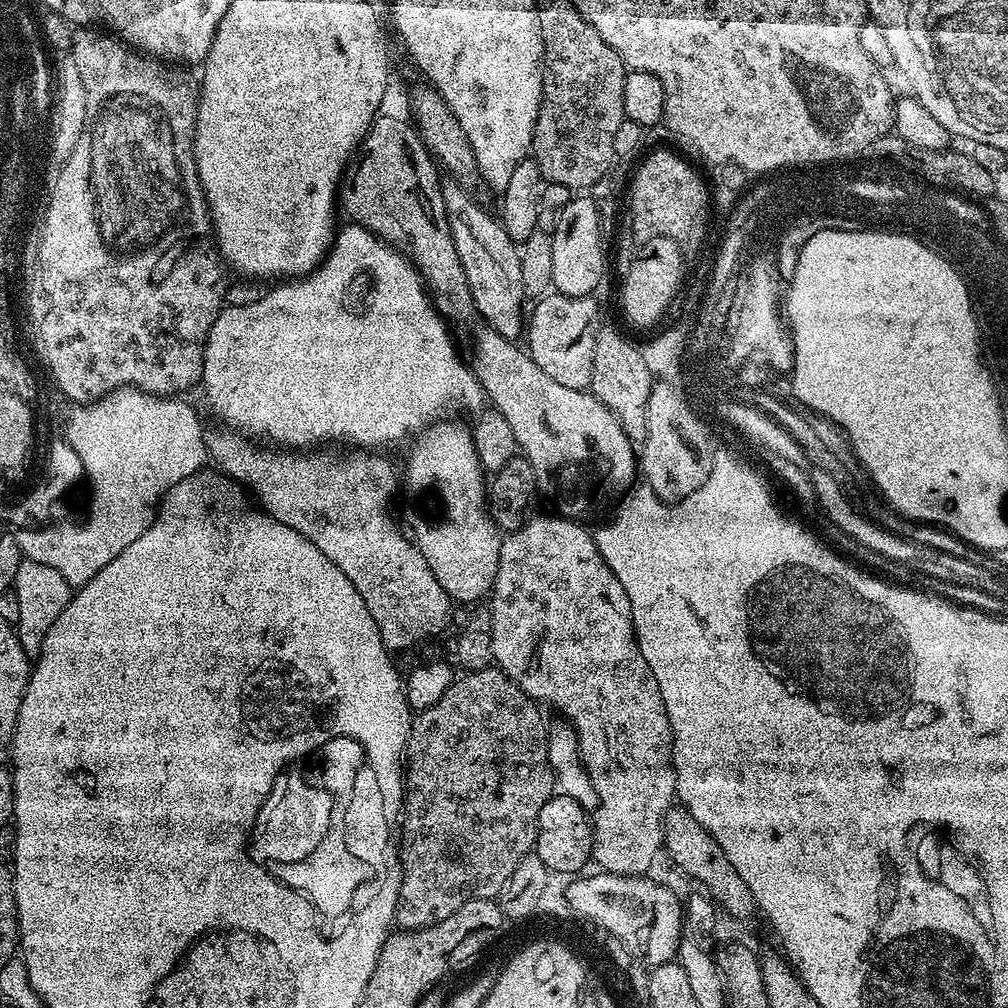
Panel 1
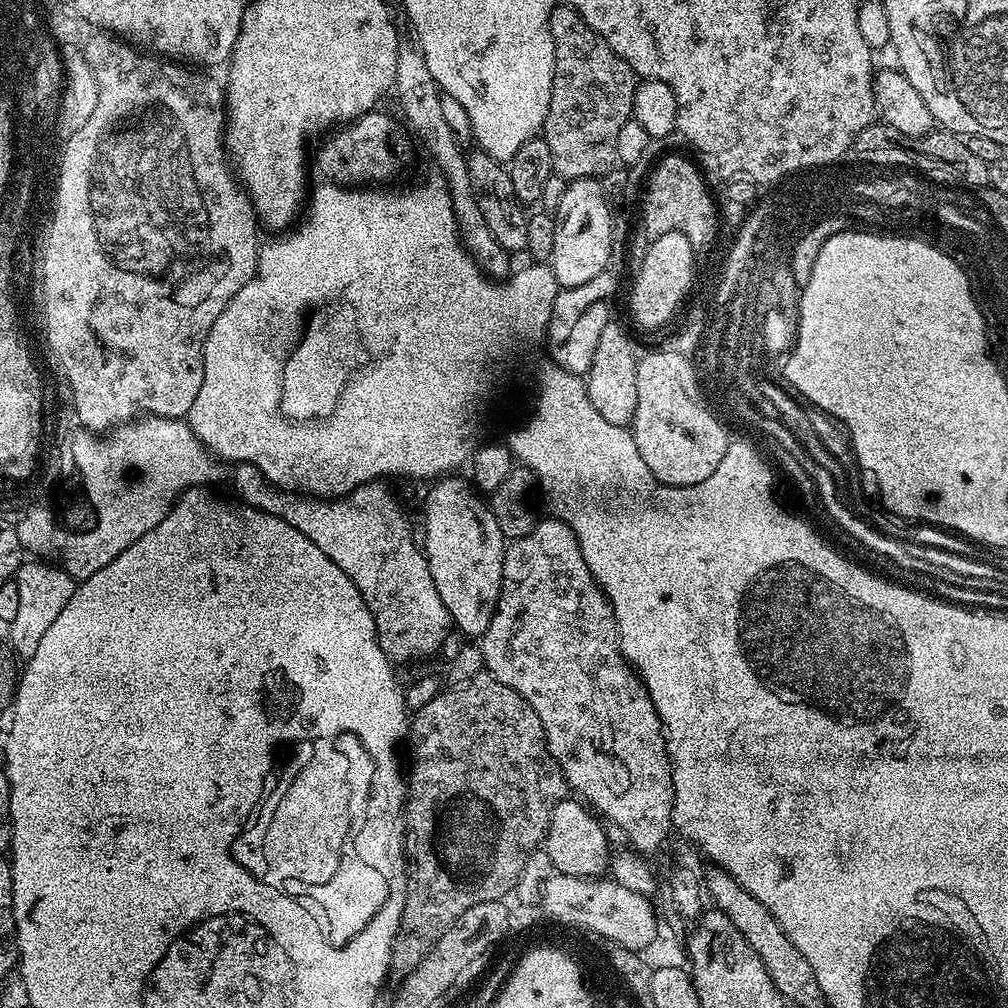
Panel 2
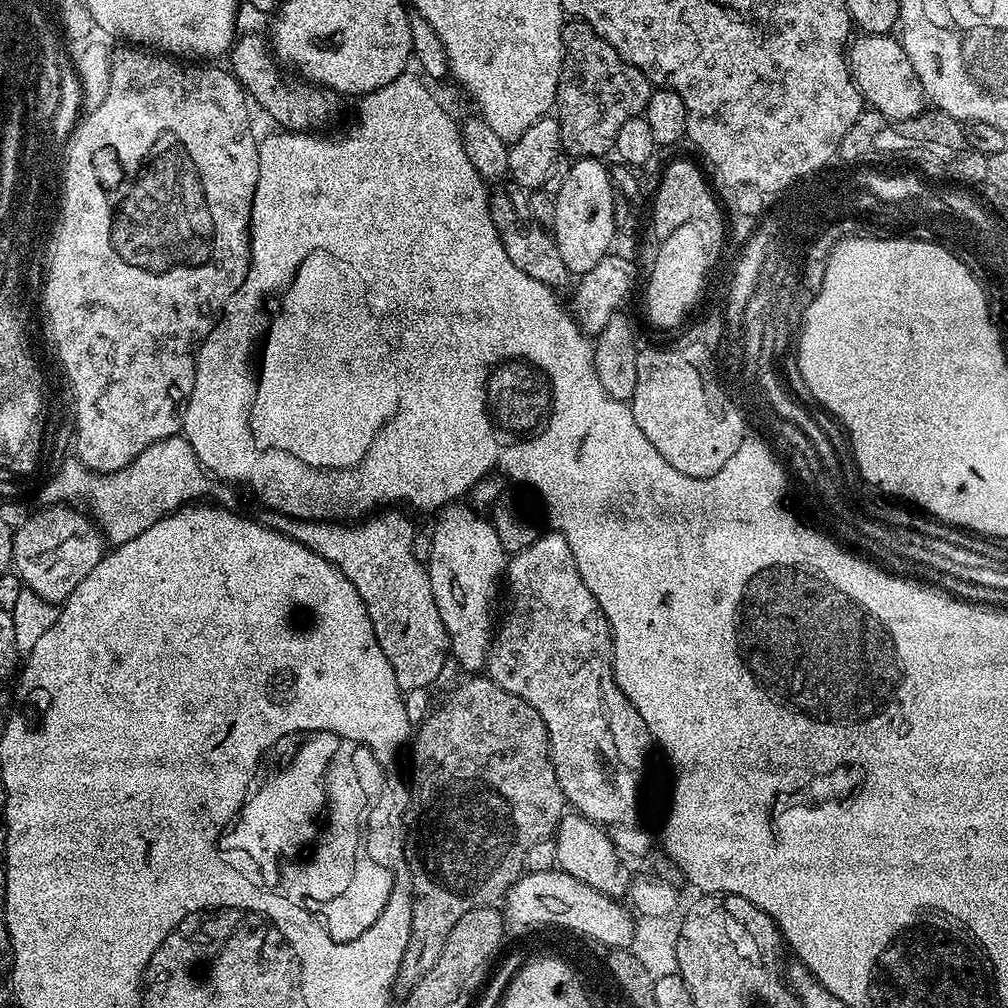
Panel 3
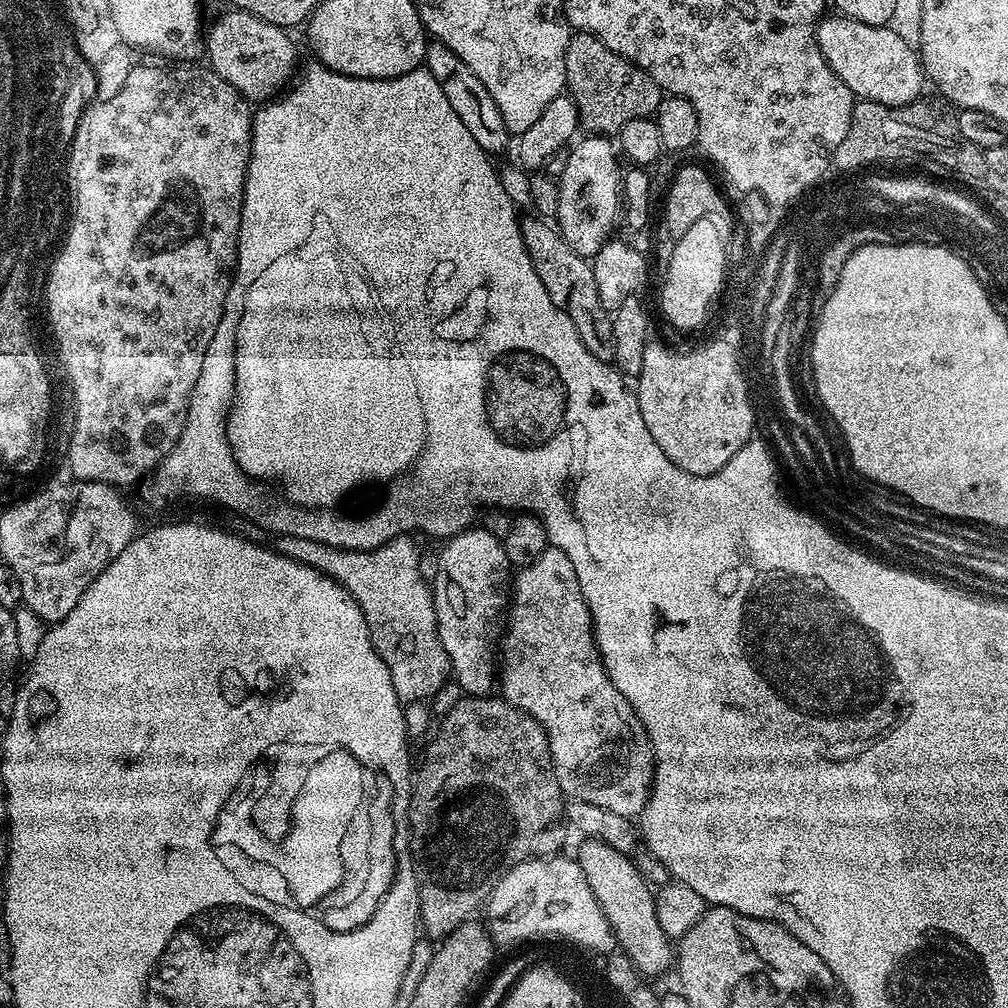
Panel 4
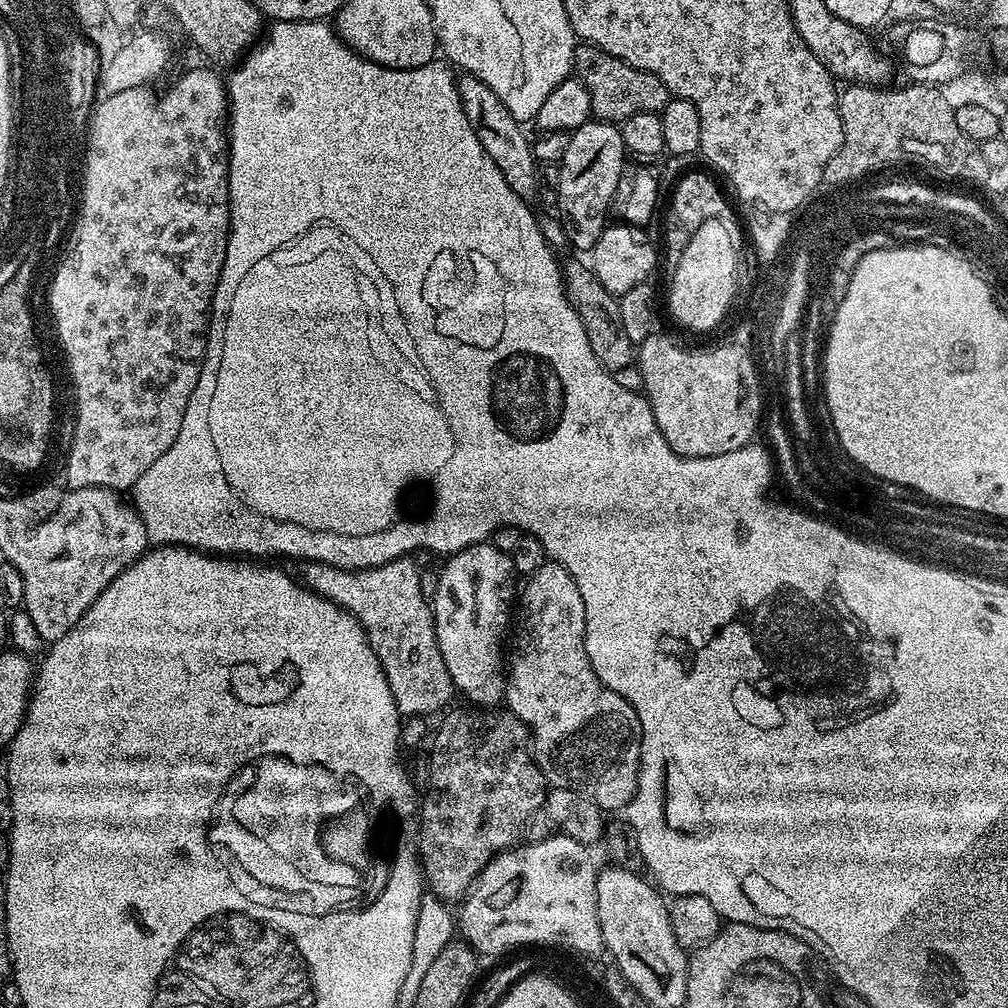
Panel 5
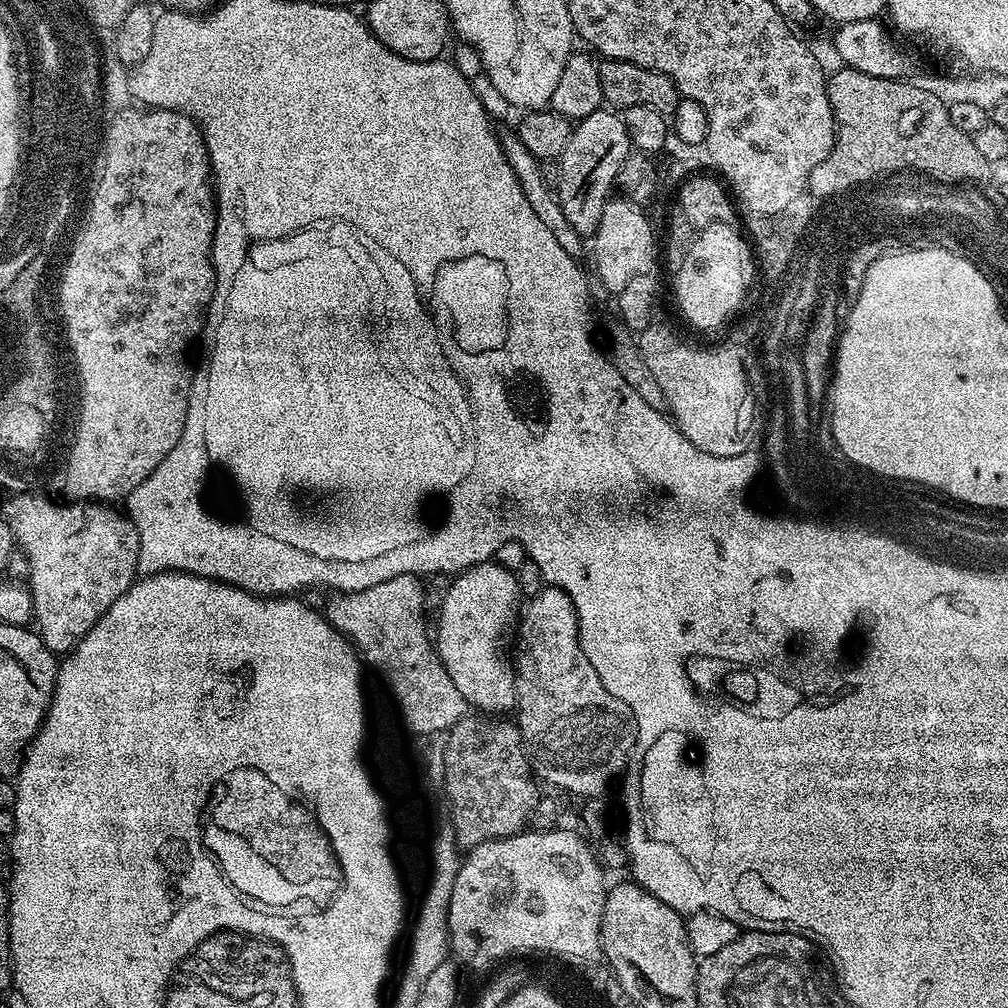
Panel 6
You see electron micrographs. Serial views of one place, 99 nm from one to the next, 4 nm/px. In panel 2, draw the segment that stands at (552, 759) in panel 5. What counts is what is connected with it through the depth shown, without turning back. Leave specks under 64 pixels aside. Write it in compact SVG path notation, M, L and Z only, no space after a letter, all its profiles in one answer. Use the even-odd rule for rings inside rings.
M555 518L541 519L534 530L526 534L526 538L518 538L505 547L500 597L490 618L490 626L479 637L478 649L484 659L487 675L498 678L502 686L510 686L510 690L515 692L520 688L520 668L526 668L528 674L524 678L528 680L528 686L532 686L534 692L542 692L526 694L526 702L534 706L534 714L544 716L544 706L560 706L560 710L556 710L552 728L556 732L556 738L564 740L566 748L550 750L550 754L564 771L569 789L601 817L609 816L616 820L617 826L628 835L629 842L638 851L654 851L667 838L668 832L673 831L672 761L668 759L664 724L656 713L648 687L640 681L635 668L620 652L620 636L616 632L614 610L598 581L590 574L586 558L582 558L580 543L574 530L570 530L570 526L566 526L564 521ZM510 578L530 578L522 580L522 584L526 586L518 588L524 590L520 594L522 600L518 600L522 618L520 632L514 624L516 600L512 614L510 596L512 592L516 592L516 586L510 588Z

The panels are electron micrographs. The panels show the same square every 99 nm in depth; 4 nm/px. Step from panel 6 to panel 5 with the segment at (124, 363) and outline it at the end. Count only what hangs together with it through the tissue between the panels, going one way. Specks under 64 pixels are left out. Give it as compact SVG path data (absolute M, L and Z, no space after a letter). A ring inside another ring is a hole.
M192 68L171 83L172 92L168 92L164 100L156 100L156 96L148 96L148 92L124 92L124 96L116 96L116 100L108 100L108 104L96 112L96 124L92 124L84 224L80 224L75 251L68 256L68 264L60 268L56 288L52 288L52 308L56 308L60 336L67 344L72 369L76 371L76 384L80 384L80 427L75 451L70 456L71 465L66 470L66 484L70 488L131 489L138 478L174 446L174 438L178 438L178 429L182 427L182 414L186 414L184 400L188 400L188 392L192 392L196 364L200 364L200 348L204 348L204 308L208 308L208 296L212 296L212 280L216 280L220 256L226 255L224 224L230 226L229 204L224 204L224 136L220 136L220 120L224 120L227 113L229 98L225 81L219 80L208 68Z

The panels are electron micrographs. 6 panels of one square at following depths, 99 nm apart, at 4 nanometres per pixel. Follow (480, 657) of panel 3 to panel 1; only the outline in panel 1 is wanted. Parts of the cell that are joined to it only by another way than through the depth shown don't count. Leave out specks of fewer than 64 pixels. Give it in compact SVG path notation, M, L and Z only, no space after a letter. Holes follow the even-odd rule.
M448 423L431 424L415 437L416 445L408 456L408 500L412 503L412 513L409 514L408 520L412 523L411 535L414 537L414 543L420 549L422 558L426 558L426 566L434 570L438 586L442 586L449 600L457 605L472 604L483 596L485 599L491 593L492 583L498 574L502 533L488 512L486 471L475 453L473 429L468 424Z

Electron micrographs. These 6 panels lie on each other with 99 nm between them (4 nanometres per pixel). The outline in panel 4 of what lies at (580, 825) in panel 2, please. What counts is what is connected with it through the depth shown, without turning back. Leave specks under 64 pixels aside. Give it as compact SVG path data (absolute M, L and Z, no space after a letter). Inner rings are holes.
M585 839L583 843L578 853L582 874L586 874L586 882L590 882L590 890L594 890L594 898L598 898L598 906L610 922L619 951L632 960L641 977L660 976L667 968L669 971L674 964L674 944L658 926L656 897L637 870L635 859L604 841Z

